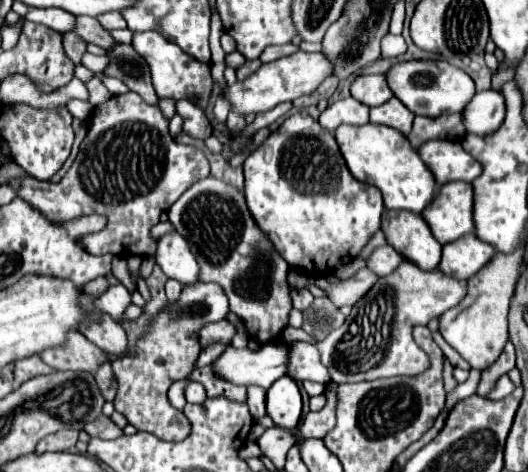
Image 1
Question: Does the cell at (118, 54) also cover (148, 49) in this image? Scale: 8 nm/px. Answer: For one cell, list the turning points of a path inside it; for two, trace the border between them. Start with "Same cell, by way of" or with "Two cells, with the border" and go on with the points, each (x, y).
Two cells, with the border (131, 43), (134, 50), (148, 63), (152, 84), (159, 98)

